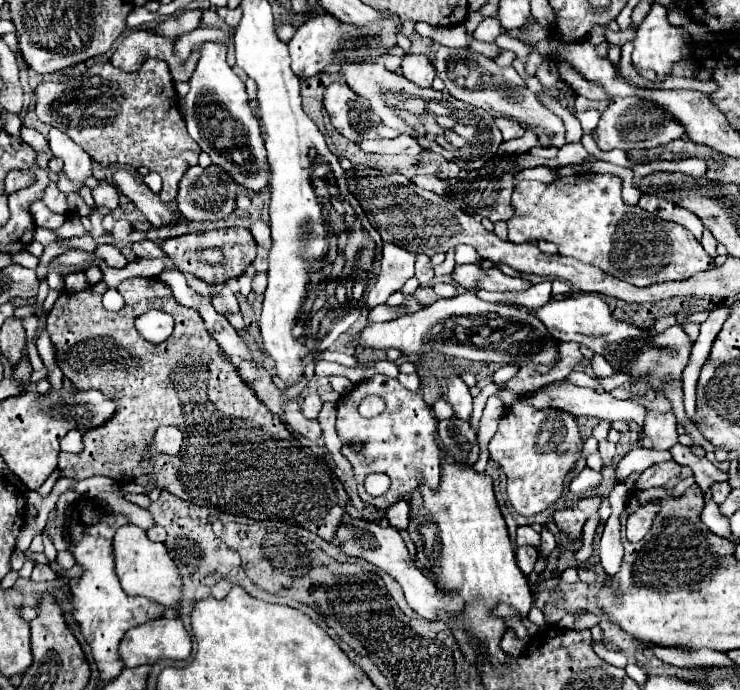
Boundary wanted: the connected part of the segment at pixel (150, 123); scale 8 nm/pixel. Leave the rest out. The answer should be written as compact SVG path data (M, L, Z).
M146 60L136 72L122 72L110 62L96 62L84 74L74 76L62 82L44 82L34 90L36 96L36 114L48 124L56 126L68 134L76 144L80 144L100 166L126 164L132 168L146 166L152 172L162 176L160 198L174 202L178 194L178 182L184 176L186 168L198 164L200 146L190 138L184 118L178 106L178 94L174 90L174 80L168 72L168 66L162 60Z

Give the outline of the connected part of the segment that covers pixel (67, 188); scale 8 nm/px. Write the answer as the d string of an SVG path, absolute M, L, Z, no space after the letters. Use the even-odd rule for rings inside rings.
M61 172L59 174L59 180L57 182L57 186L58 186L58 189L64 193L74 192L77 194L80 193L80 190L83 187L83 185L81 185L80 183L73 182L68 178L66 178L66 175L64 172Z

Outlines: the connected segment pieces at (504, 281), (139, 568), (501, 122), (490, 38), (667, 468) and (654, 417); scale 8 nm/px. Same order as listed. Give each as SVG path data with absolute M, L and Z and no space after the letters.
M456 264L450 276L468 292L520 292L532 286L526 278L510 278L502 274L496 266L486 270L482 268L482 264Z
M126 524L116 530L114 554L116 554L116 574L118 574L126 594L146 596L150 600L166 604L166 608L180 608L182 578L162 542L152 542L142 528L138 528L134 524Z
M496 118L496 126L500 128L504 140L520 138L524 134L524 128L518 122L512 122L512 120L506 120L506 118Z
M486 18L484 22L480 22L480 26L474 32L474 38L484 40L484 42L494 42L494 38L502 32L500 22L496 18Z
M674 460L660 462L660 464L654 464L654 466L650 466L648 470L644 470L640 474L640 480L636 482L636 488L664 486L674 476L680 476L680 464L676 464Z
M650 410L650 416L644 422L644 434L650 436L656 450L670 450L676 444L676 416L674 412L660 414L656 410Z

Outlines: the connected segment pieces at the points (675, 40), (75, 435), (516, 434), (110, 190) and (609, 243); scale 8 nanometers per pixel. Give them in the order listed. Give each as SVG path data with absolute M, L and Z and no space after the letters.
M660 4L652 6L648 16L638 26L638 34L632 42L634 42L632 62L638 68L652 68L656 72L656 82L664 82L670 76L672 68L684 58L684 48L688 46L686 40L682 38L682 30L668 22L668 8L664 8Z
M70 430L66 436L60 441L61 451L65 452L82 452L82 434L79 430Z
M518 402L504 412L498 432L492 436L490 458L498 462L508 476L508 500L522 516L532 516L552 506L562 496L562 482L572 464L582 454L582 438L576 418L562 410L536 410Z
M106 180L100 182L96 188L92 188L92 198L94 198L94 202L98 206L106 206L110 210L118 208L118 204L120 204L120 192L118 192L118 188L114 188L114 184L106 182Z
M588 172L588 174L574 174L570 178L558 178L550 184L542 184L542 182L532 182L532 180L522 180L514 192L512 192L512 208L514 208L514 214L512 218L508 220L508 240L510 242L528 242L528 240L548 240L548 242L554 242L558 246L558 252L562 256L570 256L570 258L576 258L580 262L586 262L586 264L592 264L596 268L600 268L602 272L608 272L610 276L614 278L620 278L620 280L626 280L634 286L650 286L650 284L656 284L656 282L666 282L666 280L688 280L690 276L698 274L698 272L704 272L708 270L708 264L712 264L714 260L706 254L706 250L702 248L702 244L692 236L690 230L686 230L684 226L676 224L676 222L666 222L666 220L660 220L656 218L654 214L642 210L640 206L628 206L624 204L622 196L622 180L618 176L610 176L610 174L594 174L594 172Z

